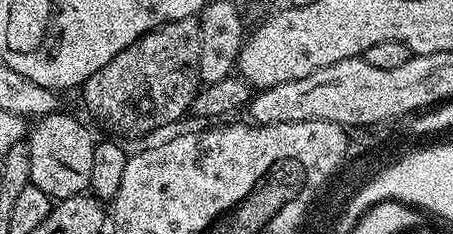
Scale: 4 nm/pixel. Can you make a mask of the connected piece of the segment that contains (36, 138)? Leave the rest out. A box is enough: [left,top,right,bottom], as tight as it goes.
[25,110,97,202]

